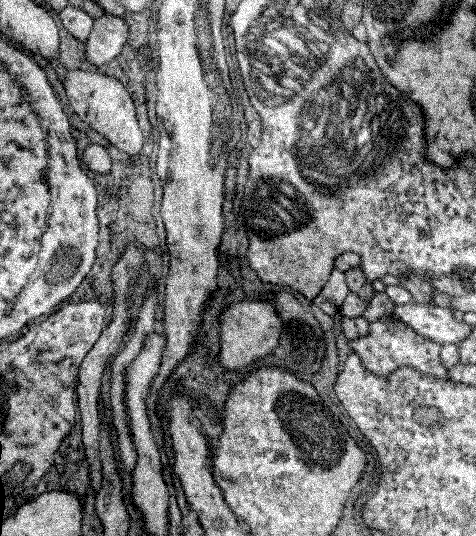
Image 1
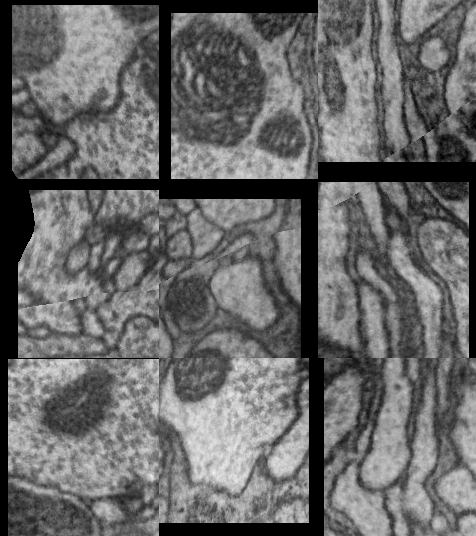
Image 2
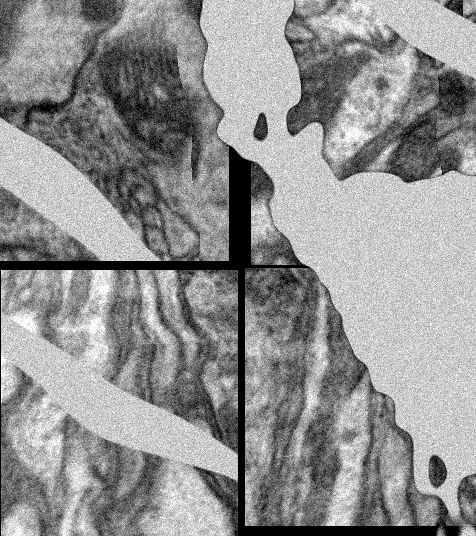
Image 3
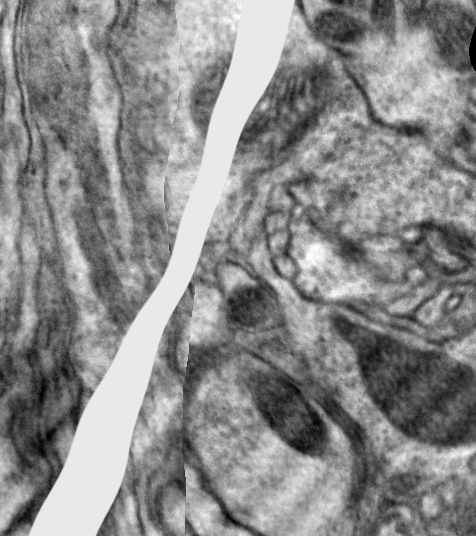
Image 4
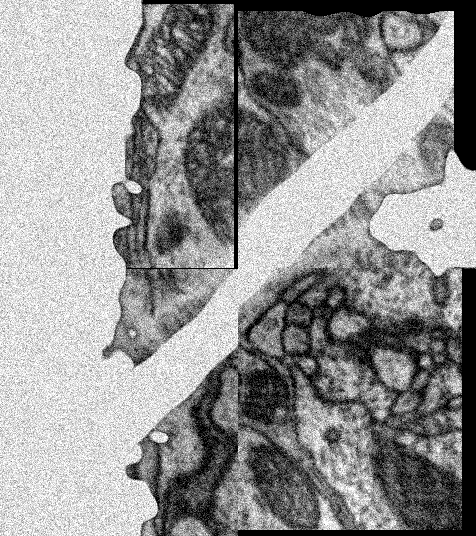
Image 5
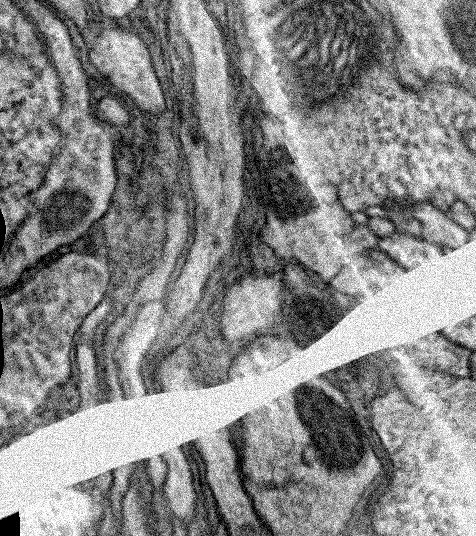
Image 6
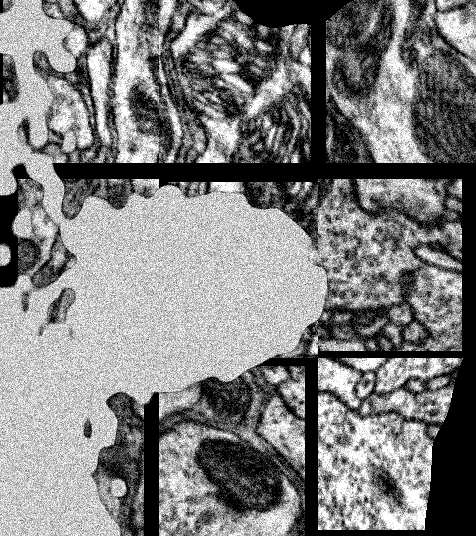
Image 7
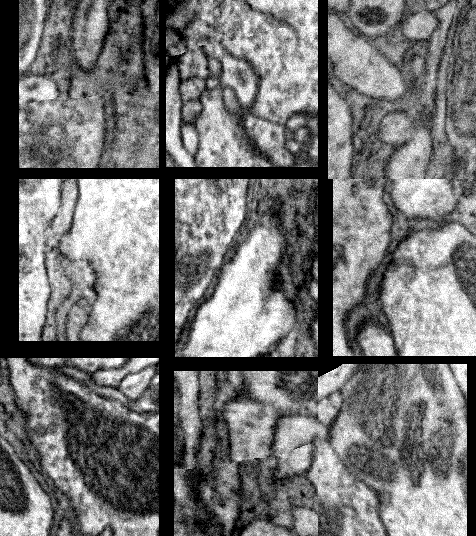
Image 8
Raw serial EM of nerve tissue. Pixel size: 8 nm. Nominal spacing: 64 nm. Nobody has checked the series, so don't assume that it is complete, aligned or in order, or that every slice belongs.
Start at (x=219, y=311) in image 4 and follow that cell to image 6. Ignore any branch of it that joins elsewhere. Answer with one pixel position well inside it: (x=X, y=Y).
(x=251, y=304)

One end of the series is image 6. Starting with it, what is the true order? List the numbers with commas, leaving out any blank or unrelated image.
6, 1, 7, 2, 5, 3, 4, 8

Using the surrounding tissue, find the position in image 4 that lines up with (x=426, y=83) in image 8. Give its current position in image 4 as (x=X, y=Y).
(x=5, y=68)

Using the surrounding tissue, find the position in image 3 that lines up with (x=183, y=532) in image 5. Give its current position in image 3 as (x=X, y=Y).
(x=33, y=512)

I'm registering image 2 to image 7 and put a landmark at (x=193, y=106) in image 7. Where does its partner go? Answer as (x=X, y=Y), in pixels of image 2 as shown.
(x=300, y=21)

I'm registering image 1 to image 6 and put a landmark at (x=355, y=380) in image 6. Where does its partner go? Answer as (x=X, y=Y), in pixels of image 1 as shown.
(x=320, y=365)

